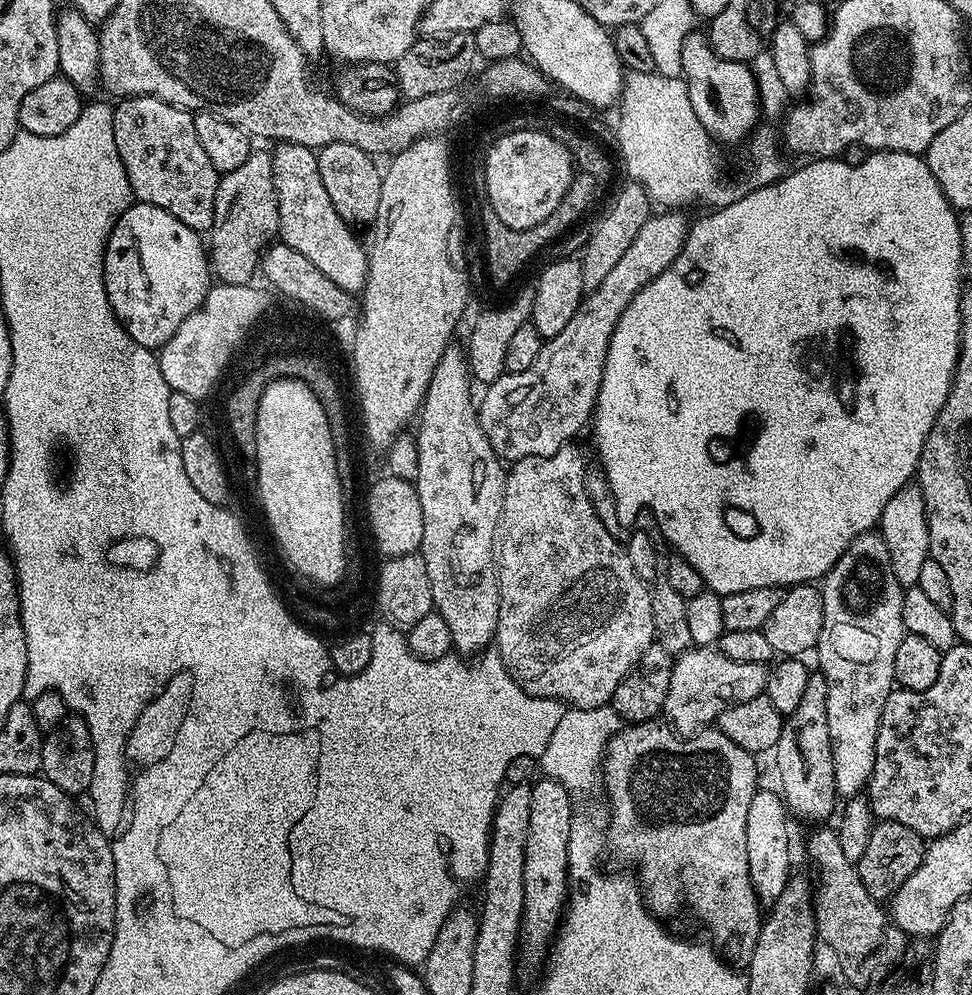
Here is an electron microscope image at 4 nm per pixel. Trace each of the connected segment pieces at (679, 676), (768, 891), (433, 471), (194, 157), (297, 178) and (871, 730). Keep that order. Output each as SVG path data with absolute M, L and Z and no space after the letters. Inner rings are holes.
M692 646L673 659L663 715L677 733L695 734L715 722L722 710L764 695L768 670L768 664L734 662L712 646Z
M761 787L750 798L750 810L746 810L746 850L748 851L748 877L761 905L771 906L788 885L792 868L792 856L788 853L788 820L786 805L779 791Z
M449 346L442 354L424 403L418 413L420 429L414 432L418 452L418 476L414 481L418 502L422 502L422 542L419 555L426 562L430 578L430 594L435 612L442 614L450 626L453 649L465 658L475 657L495 641L498 626L500 587L496 577L497 536L500 511L504 505L506 468L490 446L480 425L478 404L472 400L473 377L470 375L467 355L456 346Z
M129 96L113 107L112 117L114 146L118 146L133 197L174 214L178 222L186 222L198 233L207 233L214 222L218 174L194 134L193 113L153 96Z
M283 142L271 149L272 158L272 181L276 191L278 202L278 218L280 219L279 235L283 243L289 244L298 254L310 258L330 282L338 282L342 290L356 294L364 287L364 281L368 278L368 253L365 245L360 245L360 240L355 236L353 229L334 210L334 202L330 202L330 194L326 194L326 186L322 186L322 174L318 174L318 162L316 152L301 144L286 144Z
M875 531L864 532L846 546L842 558L822 577L820 593L824 603L822 634L814 649L814 656L820 659L818 670L828 683L826 702L826 726L830 726L830 746L834 754L834 786L837 797L859 796L867 789L868 779L876 761L878 722L882 718L882 706L894 690L894 654L905 636L902 622L904 588L890 575L888 547Z

